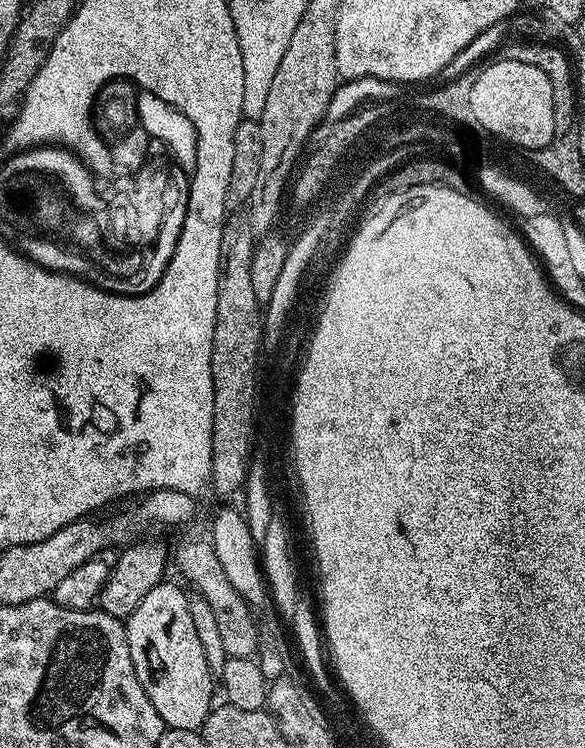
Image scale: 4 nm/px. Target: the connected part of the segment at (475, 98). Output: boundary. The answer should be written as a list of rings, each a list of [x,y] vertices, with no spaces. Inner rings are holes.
[[[493,59],[493,64],[485,63],[482,74],[473,83],[476,92],[470,94],[470,107],[476,108],[478,122],[488,124],[492,131],[501,131],[512,142],[516,142],[520,150],[535,150],[546,147],[552,129],[554,114],[554,93],[551,89],[550,78],[537,66],[527,65],[526,62]]]

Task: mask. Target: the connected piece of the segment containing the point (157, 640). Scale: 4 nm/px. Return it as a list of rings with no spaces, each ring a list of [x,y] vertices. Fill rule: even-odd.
[[[168,583],[154,586],[154,590],[138,602],[138,610],[127,617],[130,658],[134,662],[134,674],[138,674],[138,682],[142,682],[142,690],[146,690],[165,725],[194,732],[203,729],[214,707],[214,674],[208,668],[206,654],[202,654],[202,642],[198,642],[194,622],[190,619],[185,589]]]

